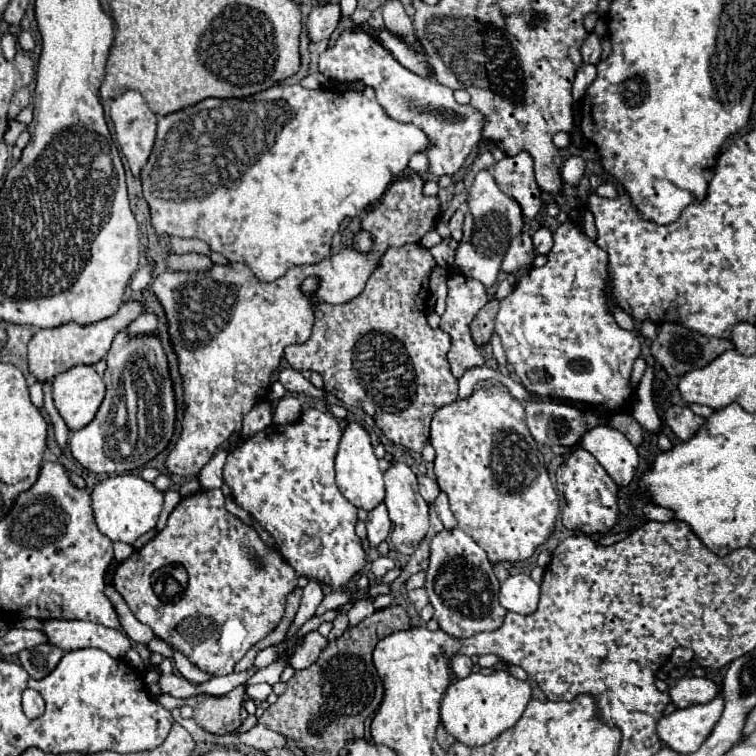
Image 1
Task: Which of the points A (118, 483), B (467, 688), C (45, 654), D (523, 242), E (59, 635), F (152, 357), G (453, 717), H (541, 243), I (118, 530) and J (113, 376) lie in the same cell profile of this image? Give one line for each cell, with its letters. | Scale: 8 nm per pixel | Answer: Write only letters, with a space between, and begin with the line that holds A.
A I
B G
C
D
E
F J
H

